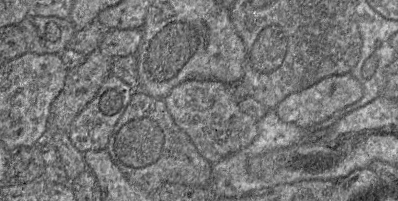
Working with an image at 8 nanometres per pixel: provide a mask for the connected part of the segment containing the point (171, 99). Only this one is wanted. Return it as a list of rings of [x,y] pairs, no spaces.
[[[187,80],[172,88],[163,100],[175,123],[211,164],[247,147],[258,134],[258,120],[240,110],[239,102],[221,81]]]

